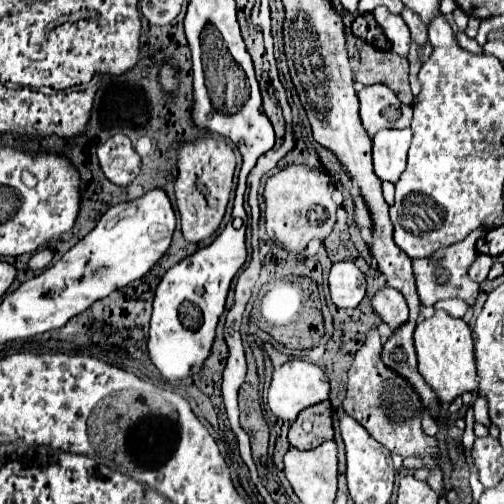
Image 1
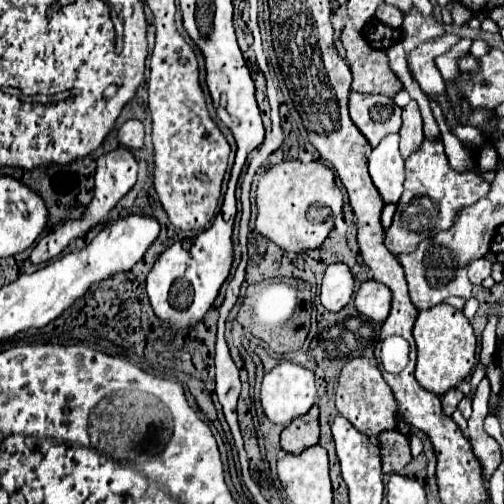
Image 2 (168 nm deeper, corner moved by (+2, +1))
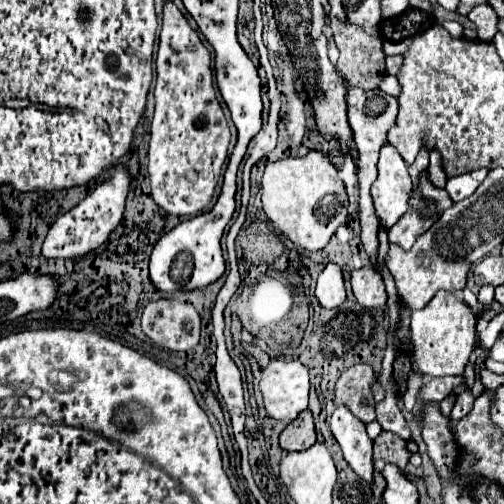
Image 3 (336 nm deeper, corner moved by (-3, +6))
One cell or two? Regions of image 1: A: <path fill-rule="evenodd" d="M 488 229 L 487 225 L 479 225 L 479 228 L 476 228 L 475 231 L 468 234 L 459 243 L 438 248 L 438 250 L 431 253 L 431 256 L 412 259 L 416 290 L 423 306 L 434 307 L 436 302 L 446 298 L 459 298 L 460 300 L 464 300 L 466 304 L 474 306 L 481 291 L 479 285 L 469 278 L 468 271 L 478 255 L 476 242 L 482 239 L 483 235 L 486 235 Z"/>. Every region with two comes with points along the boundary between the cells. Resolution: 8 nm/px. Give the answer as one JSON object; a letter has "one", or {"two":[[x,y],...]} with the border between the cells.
{"A":"one"}

